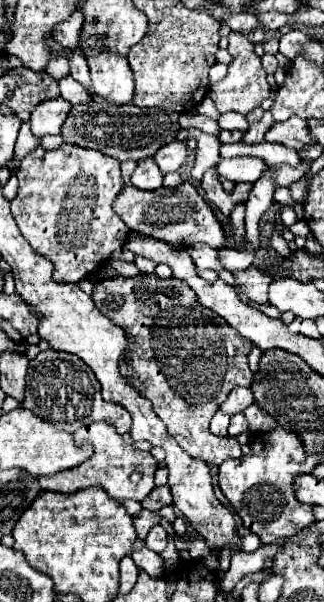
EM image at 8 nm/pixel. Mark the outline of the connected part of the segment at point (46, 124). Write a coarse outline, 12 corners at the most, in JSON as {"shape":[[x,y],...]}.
{"shape":[[63,97],[37,105],[31,113],[35,137],[59,135],[71,103]]}

